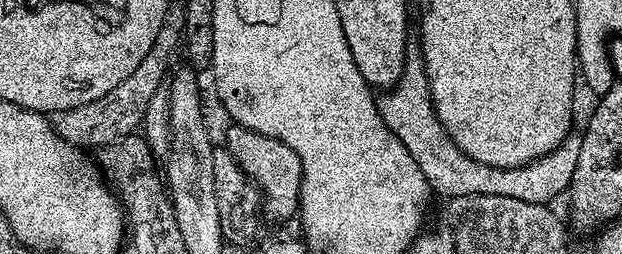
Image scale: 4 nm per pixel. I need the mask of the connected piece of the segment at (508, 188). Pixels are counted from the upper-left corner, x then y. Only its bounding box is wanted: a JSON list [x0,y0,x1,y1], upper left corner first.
[378,49,582,205]

